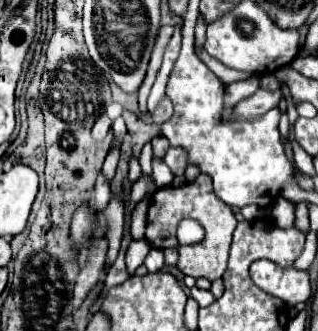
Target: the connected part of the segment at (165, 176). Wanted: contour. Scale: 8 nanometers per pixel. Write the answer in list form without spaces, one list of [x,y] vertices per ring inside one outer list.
[[[153,158],[151,164],[153,164],[153,178],[155,178],[157,188],[171,186],[171,182],[173,182],[173,174],[171,174],[169,166],[165,164],[165,160],[161,160],[161,158]]]

